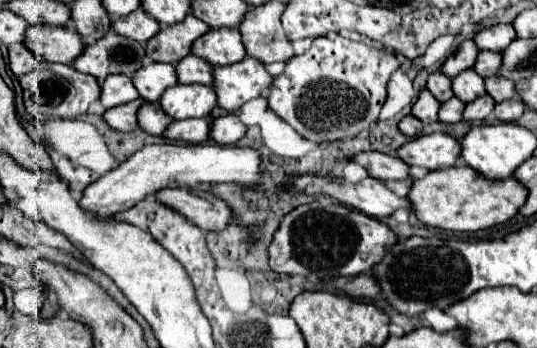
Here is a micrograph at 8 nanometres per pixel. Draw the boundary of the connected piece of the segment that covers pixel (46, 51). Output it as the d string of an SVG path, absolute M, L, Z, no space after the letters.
M36 25L26 29L24 45L40 59L52 63L72 63L84 49L80 35L68 27Z

